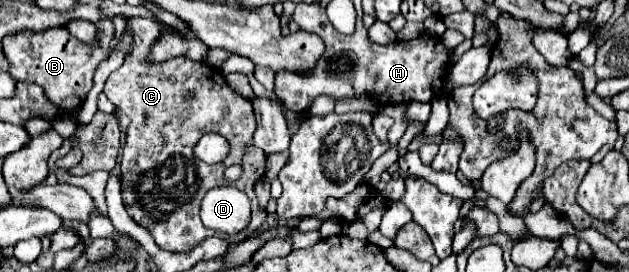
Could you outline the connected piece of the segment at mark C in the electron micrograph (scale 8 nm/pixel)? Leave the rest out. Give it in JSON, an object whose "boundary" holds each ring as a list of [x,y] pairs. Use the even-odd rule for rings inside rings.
{"boundary":[[[133,18],[133,32],[135,32],[135,44],[133,50],[127,54],[125,62],[121,64],[121,68],[117,68],[105,82],[105,94],[107,98],[125,114],[129,114],[131,122],[127,126],[125,132],[125,146],[123,146],[123,158],[121,158],[121,166],[123,166],[123,202],[127,206],[127,212],[137,218],[137,224],[147,228],[149,234],[153,236],[153,240],[157,242],[159,248],[169,250],[169,252],[189,252],[197,246],[199,240],[207,238],[207,236],[217,236],[215,232],[207,232],[207,228],[203,226],[201,218],[199,218],[199,206],[203,196],[215,188],[215,186],[227,186],[231,182],[227,182],[223,178],[223,170],[231,164],[243,164],[243,174],[241,178],[235,182],[237,188],[241,188],[245,194],[249,194],[251,200],[251,224],[248,224],[247,230],[253,233],[263,226],[263,222],[267,220],[267,210],[263,210],[257,202],[257,196],[253,192],[253,184],[263,178],[265,174],[265,164],[267,164],[267,154],[261,150],[245,150],[251,144],[253,132],[255,132],[255,112],[253,112],[253,104],[249,100],[245,100],[243,96],[235,94],[223,74],[205,64],[205,62],[193,62],[189,58],[171,58],[167,62],[161,62],[159,66],[147,66],[145,64],[145,54],[151,48],[151,44],[155,42],[155,38],[159,36],[159,26],[149,20],[149,18]],[[207,132],[219,132],[223,134],[229,144],[231,144],[231,154],[221,162],[221,164],[205,164],[199,158],[193,156],[193,148],[197,144],[197,140],[207,134]]]}

